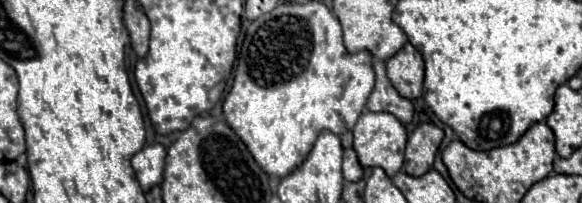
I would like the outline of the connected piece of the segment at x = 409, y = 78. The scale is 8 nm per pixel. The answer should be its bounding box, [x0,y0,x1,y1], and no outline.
[386,43,424,101]

